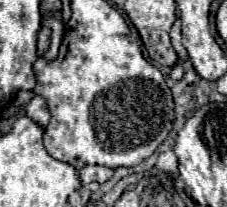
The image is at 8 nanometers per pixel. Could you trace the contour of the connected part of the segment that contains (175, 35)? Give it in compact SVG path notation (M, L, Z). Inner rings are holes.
M179 18L176 19L176 23L174 23L172 31L170 31L170 39L179 58L183 59L184 55L187 56L187 51L182 44L181 21Z

